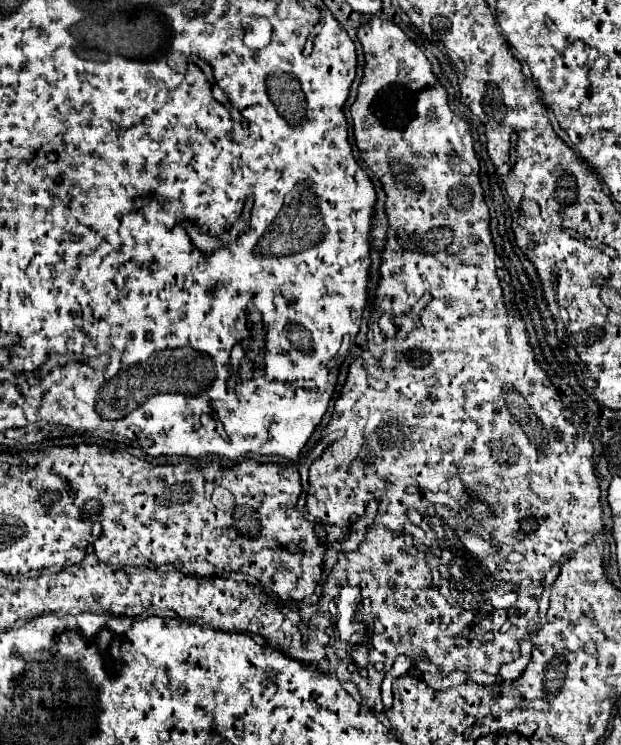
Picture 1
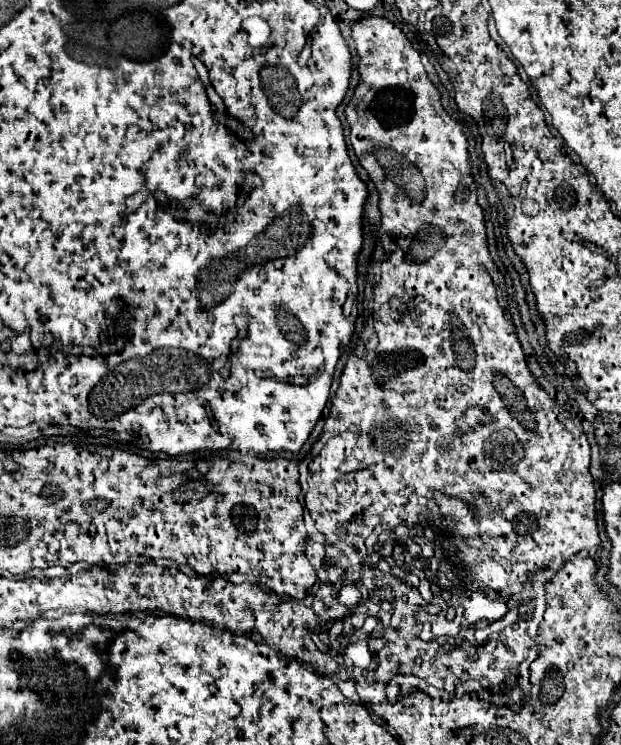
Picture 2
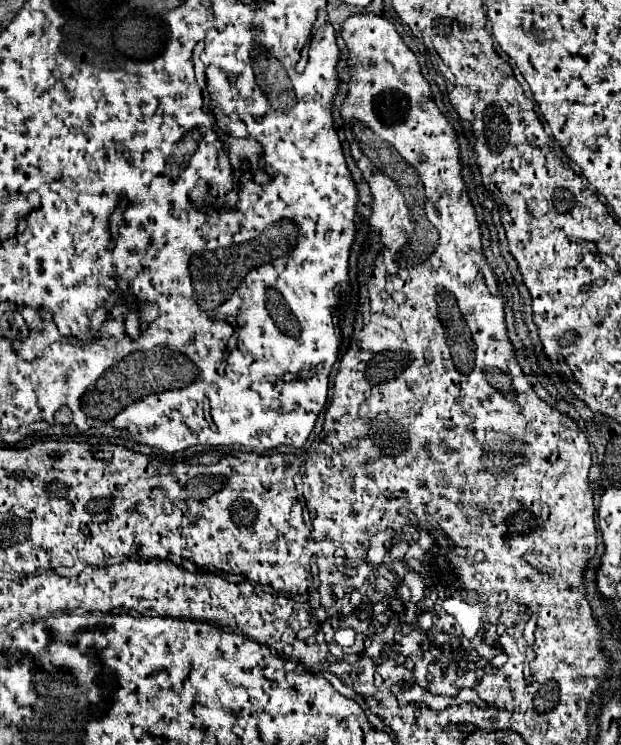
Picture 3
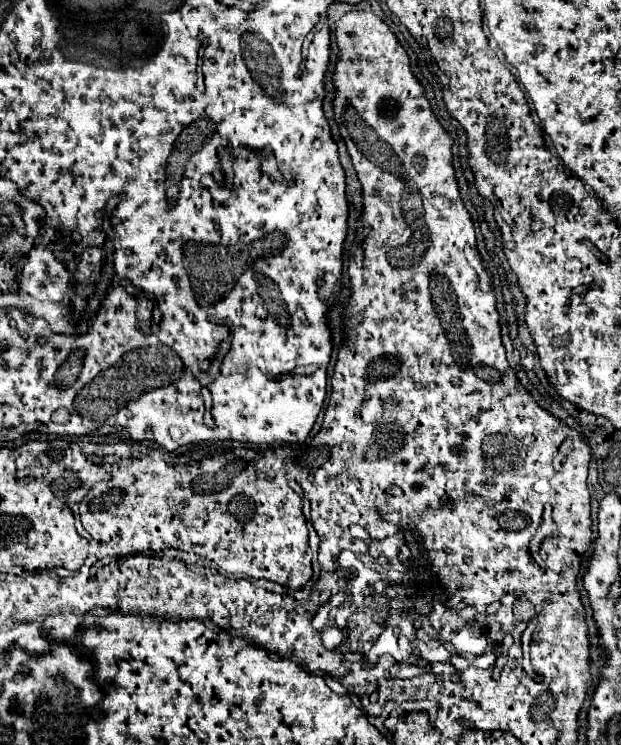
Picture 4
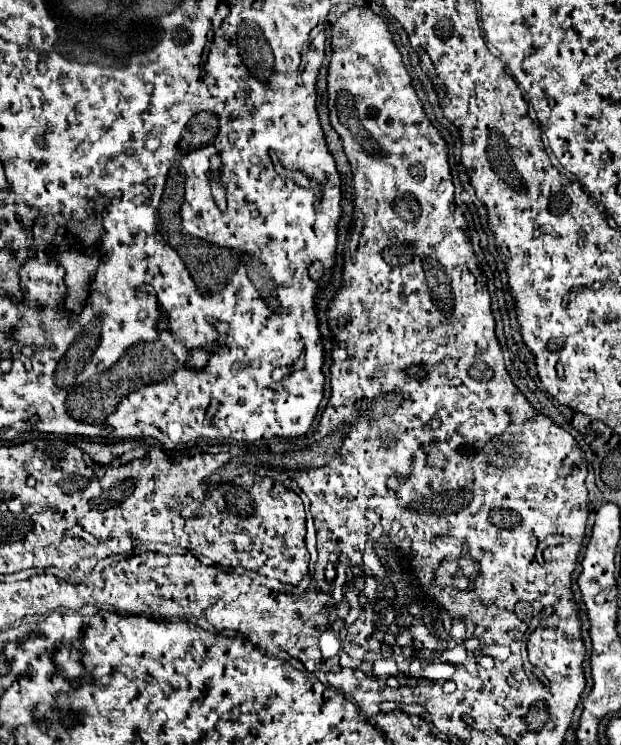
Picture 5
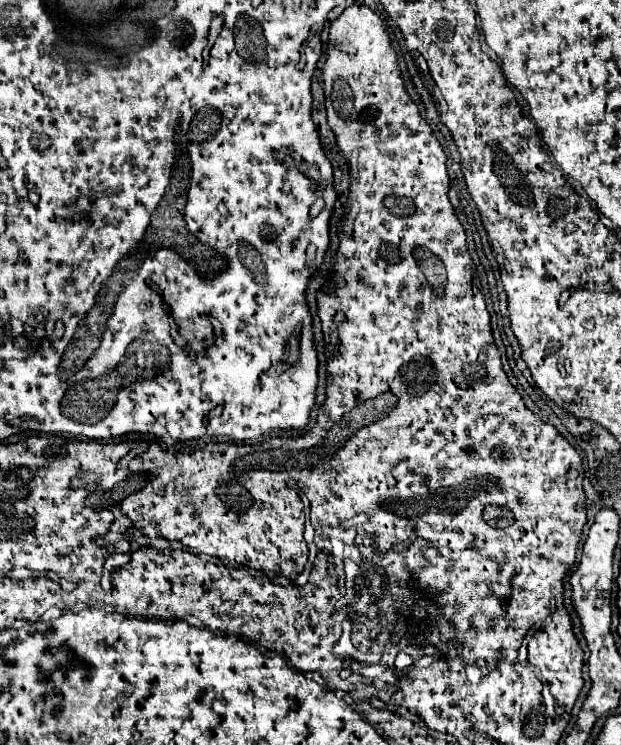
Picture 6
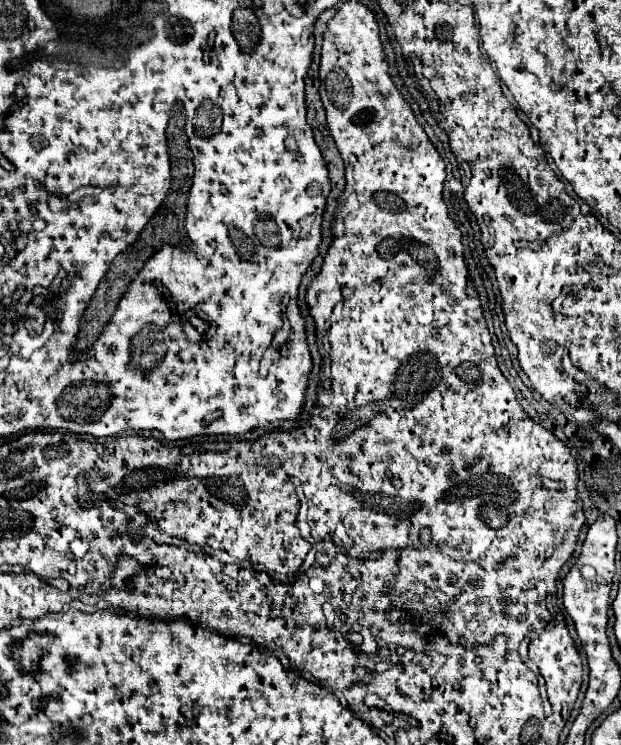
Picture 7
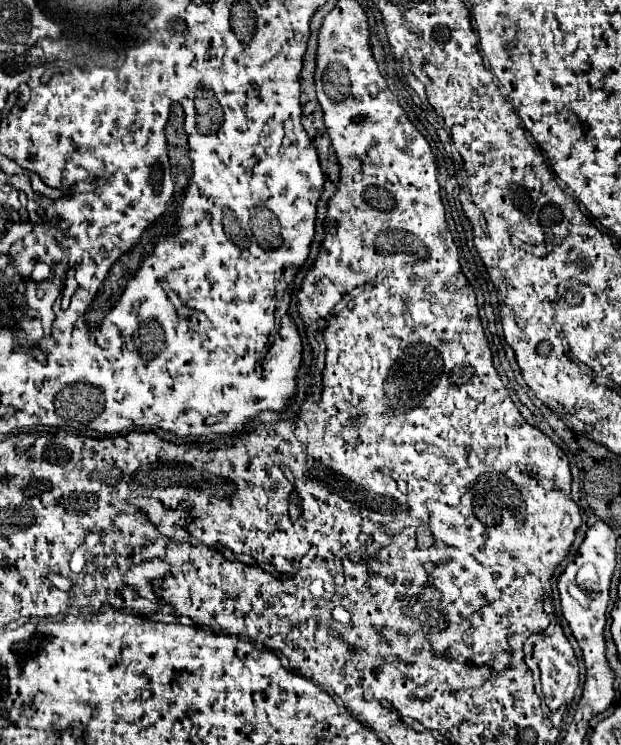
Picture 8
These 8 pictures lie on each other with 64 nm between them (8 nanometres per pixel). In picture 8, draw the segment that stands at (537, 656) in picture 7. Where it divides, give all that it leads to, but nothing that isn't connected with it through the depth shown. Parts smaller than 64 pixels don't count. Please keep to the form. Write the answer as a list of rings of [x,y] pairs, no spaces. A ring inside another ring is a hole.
[[[556,624],[556,630],[553,634],[539,640],[532,654],[532,657],[538,662],[540,668],[540,678],[542,678],[542,692],[544,692],[544,702],[546,706],[556,712],[560,706],[568,706],[574,698],[574,692],[580,682],[580,668],[578,668],[578,658],[574,654],[574,648],[570,646],[568,638],[564,636],[564,630],[560,624]]]

